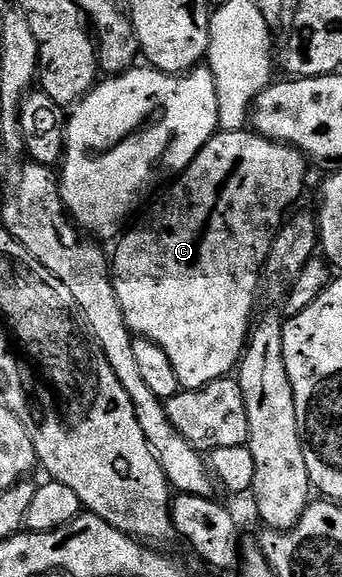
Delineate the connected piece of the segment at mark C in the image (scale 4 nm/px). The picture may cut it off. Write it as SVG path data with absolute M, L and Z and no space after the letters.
M242 131L215 133L206 142L204 149L200 149L200 153L192 161L192 165L188 165L188 169L177 176L178 187L172 188L163 197L162 203L155 205L154 212L143 223L136 224L130 232L127 230L121 236L123 239L122 244L118 247L118 256L113 256L112 259L116 297L120 301L120 309L124 313L124 321L128 325L128 329L135 336L152 340L156 345L160 345L160 349L164 349L164 353L168 353L168 361L172 361L172 369L176 369L176 377L180 381L183 391L195 391L206 387L212 381L225 379L241 364L252 330L250 317L258 299L258 274L260 276L263 274L266 258L269 257L274 239L291 210L289 207L301 197L302 186L306 183L308 160L301 151L297 151L295 147L287 147L284 143L275 143L273 139L263 139L257 133L246 134Z

